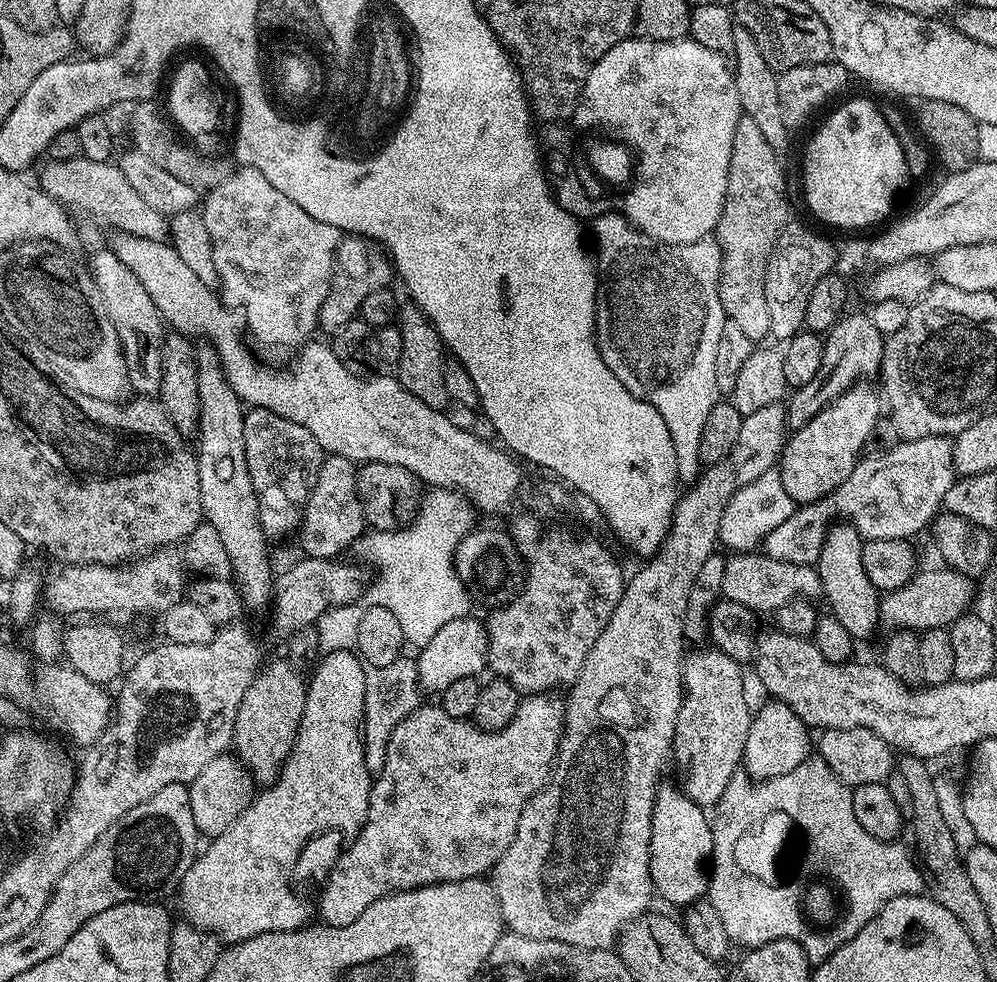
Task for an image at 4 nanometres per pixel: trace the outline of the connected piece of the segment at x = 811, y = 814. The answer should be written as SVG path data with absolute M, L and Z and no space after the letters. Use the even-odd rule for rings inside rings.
M809 758L802 762L790 774L775 776L763 782L753 782L748 773L738 770L730 778L722 798L715 804L714 812L716 817L711 817L712 826L712 858L710 861L710 875L708 878L708 890L706 899L718 910L718 918L725 928L729 941L733 945L741 944L741 949L747 950L757 948L766 942L775 940L793 940L802 946L802 950L808 955L809 961L819 962L830 958L834 950L838 950L870 918L874 918L894 898L903 896L919 896L925 891L926 877L918 863L917 857L911 851L900 845L900 842L890 840L875 840L866 830L862 830L862 825L854 815L854 802L852 801L852 788L849 785L840 783L839 778L826 766L826 762L819 758ZM776 808L784 808L784 812L792 813L800 824L804 824L804 832L808 832L808 852L802 854L803 865L800 876L792 880L792 888L764 888L763 884L752 884L748 876L740 876L736 872L736 864L732 864L732 840L740 836L740 824L748 824L752 816L764 816L764 812L776 812ZM814 888L824 888L831 893L832 914L830 920L818 920L810 914L808 910L808 896ZM800 910L804 914L810 914L810 932L802 926L800 922Z

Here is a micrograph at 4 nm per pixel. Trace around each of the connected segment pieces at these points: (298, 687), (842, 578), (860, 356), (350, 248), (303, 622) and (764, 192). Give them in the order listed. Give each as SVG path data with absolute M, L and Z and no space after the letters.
M283 659L272 660L269 664L267 661L257 671L246 694L242 694L242 702L238 702L238 714L234 718L231 747L253 781L260 786L273 784L280 777L284 759L296 741L296 732L306 706L308 690L305 677L300 677L296 669L299 667L291 659Z
M847 522L833 523L826 534L826 542L822 542L822 554L815 562L815 569L822 578L824 590L823 599L828 600L827 611L846 630L850 630L853 641L860 642L867 636L872 636L876 628L881 627L880 602L881 593L876 590L874 583L866 576L862 566L862 550L865 539L853 524Z
M860 312L845 314L841 316L840 321L832 327L831 332L827 333L824 340L824 353L822 354L822 366L818 370L818 374L814 374L811 382L806 382L806 386L795 389L787 397L786 411L788 413L788 427L795 430L806 426L806 422L810 422L810 418L814 418L821 412L827 404L833 404L843 392L848 392L851 388L856 387L861 382L871 381L871 376L875 377L880 371L880 363L884 357L885 336L878 330L874 330L874 322L871 315Z
M345 235L336 247L336 267L332 274L332 285L326 294L326 302L322 302L319 327L325 328L328 334L341 332L349 322L359 317L362 302L366 302L366 294L389 287L393 283L391 280L394 280L394 269L385 249L375 240Z
M310 556L300 558L297 564L290 565L281 576L279 573L274 580L274 603L270 608L273 622L284 634L291 634L313 627L329 608L357 603L366 591L370 576L363 572L365 569L359 563L351 563L347 564L344 558L323 560Z
M741 115L738 126L734 126L734 146L730 150L730 174L726 186L726 203L716 223L714 238L722 250L720 267L720 297L727 320L734 322L745 332L746 338L760 342L770 333L770 310L766 303L766 270L770 254L780 237L780 231L788 227L788 200L784 197L784 172L780 169L781 157L766 142L765 136L749 116Z

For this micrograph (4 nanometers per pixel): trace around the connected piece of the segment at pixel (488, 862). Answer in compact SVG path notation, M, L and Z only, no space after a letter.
M528 694L523 697L518 706L518 710L514 714L514 718L502 730L497 732L483 732L476 727L471 719L459 720L458 718L450 718L450 714L446 714L446 710L442 710L435 703L425 703L423 706L415 708L410 714L406 714L406 718L402 718L402 722L398 722L398 726L394 726L394 734L390 734L389 744L386 746L385 764L380 772L375 773L372 789L370 790L370 806L366 814L366 822L361 826L360 831L356 833L354 839L347 845L346 850L341 852L337 858L336 864L330 870L327 879L323 882L320 892L320 912L318 908L318 916L321 916L323 923L329 928L337 928L338 926L350 926L350 922L354 922L354 918L358 918L358 914L362 914L362 910L366 910L366 906L370 906L374 902L378 902L383 896L390 896L393 892L409 892L412 888L425 888L428 884L441 884L442 882L456 882L465 880L466 878L474 878L475 876L483 877L485 874L491 873L496 867L498 858L502 858L502 854L506 854L506 850L510 850L510 842L514 842L514 834L518 830L518 818L522 814L522 810L526 806L526 802L530 802L530 798L534 794L538 794L540 789L548 783L548 777L552 775L552 769L556 762L556 751L560 745L560 739L564 733L564 705L565 701L560 700L556 694Z

